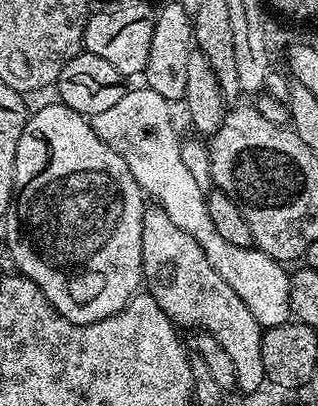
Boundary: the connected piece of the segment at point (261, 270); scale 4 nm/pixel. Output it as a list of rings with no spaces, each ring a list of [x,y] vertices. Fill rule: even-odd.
[[[148,88],[142,90],[127,89],[124,96],[120,96],[117,104],[112,108],[93,115],[92,125],[96,136],[104,140],[128,164],[128,172],[138,182],[143,195],[150,194],[155,203],[168,212],[172,224],[176,228],[184,228],[200,248],[204,248],[204,256],[208,256],[208,264],[220,272],[222,279],[231,286],[232,292],[248,304],[248,312],[256,316],[261,326],[279,326],[291,321],[290,301],[288,288],[290,287],[290,274],[283,263],[277,262],[272,256],[257,248],[236,248],[229,240],[223,240],[212,220],[208,217],[206,207],[206,194],[195,177],[188,172],[181,156],[182,142],[174,131],[174,122],[170,119],[171,103],[167,102],[160,92],[152,92]]]

